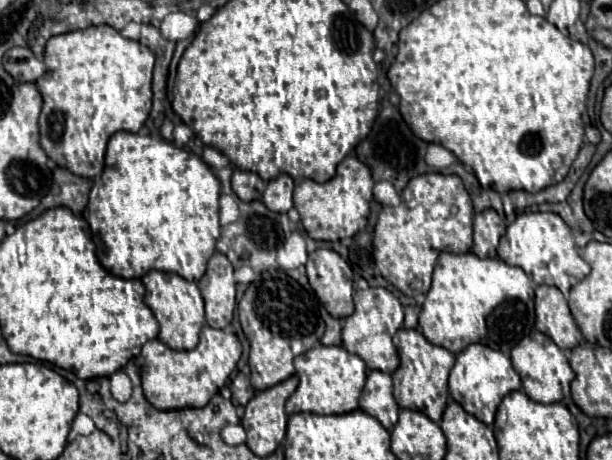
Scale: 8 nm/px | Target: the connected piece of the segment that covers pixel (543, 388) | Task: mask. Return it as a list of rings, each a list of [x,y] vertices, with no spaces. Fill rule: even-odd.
[[[530,332],[512,348],[512,366],[522,380],[522,390],[542,404],[562,402],[570,394],[570,384],[574,380],[574,370],[570,368],[564,352],[552,342],[550,336],[542,332]]]

